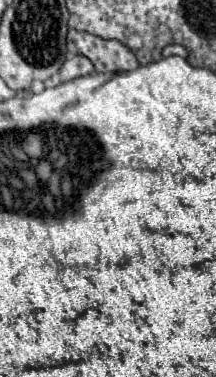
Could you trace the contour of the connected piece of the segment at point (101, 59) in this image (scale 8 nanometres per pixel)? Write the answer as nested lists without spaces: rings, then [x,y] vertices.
[[[70,30],[66,40],[70,54],[82,54],[92,60],[96,72],[124,72],[138,68],[136,54],[118,40],[104,40],[90,32]]]

